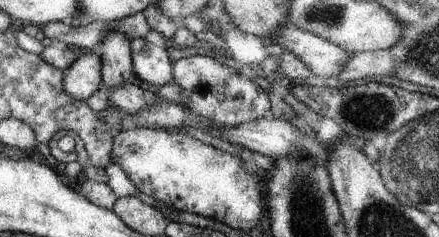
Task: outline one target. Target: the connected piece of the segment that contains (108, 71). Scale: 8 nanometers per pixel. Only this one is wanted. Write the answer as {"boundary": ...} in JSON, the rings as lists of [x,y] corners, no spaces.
{"boundary":[[[112,30],[96,49],[102,58],[101,86],[107,90],[122,84],[134,85],[137,77],[132,65],[130,42],[124,32]]]}

